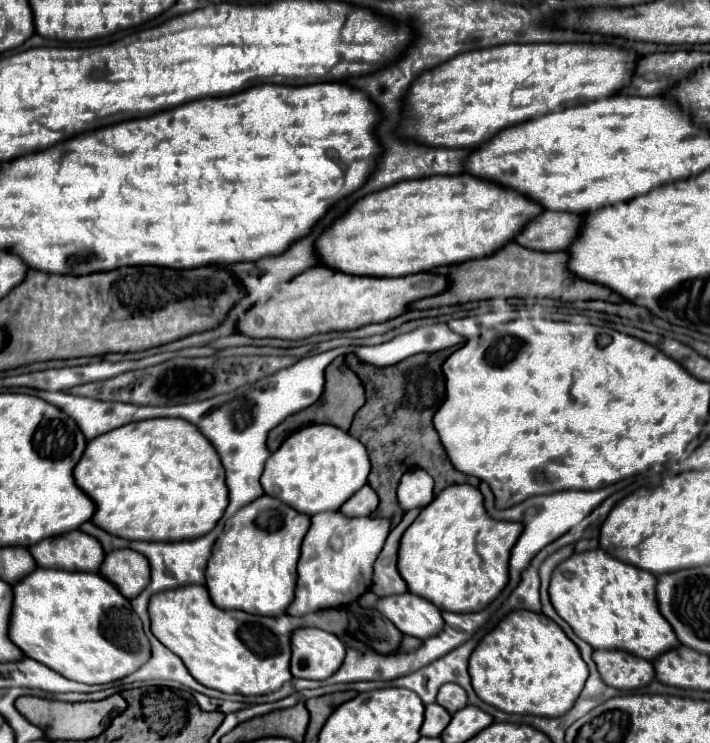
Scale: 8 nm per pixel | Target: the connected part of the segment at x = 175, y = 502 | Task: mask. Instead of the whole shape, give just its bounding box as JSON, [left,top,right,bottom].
[73,418,229,542]

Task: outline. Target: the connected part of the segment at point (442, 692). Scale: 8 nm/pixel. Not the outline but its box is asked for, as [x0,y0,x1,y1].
[437,684,467,714]

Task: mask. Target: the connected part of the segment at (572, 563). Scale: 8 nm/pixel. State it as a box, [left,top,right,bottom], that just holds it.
[549,548,679,660]

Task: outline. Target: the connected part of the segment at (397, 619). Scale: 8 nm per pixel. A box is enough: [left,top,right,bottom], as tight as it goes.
[361,592,443,640]

